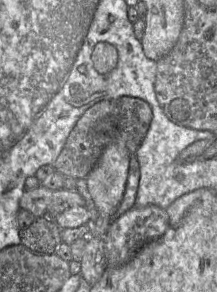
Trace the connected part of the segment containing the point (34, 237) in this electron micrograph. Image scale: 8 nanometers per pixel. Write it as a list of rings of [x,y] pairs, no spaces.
[[[37,217],[28,228],[19,231],[21,243],[35,254],[55,254],[62,243],[62,228],[44,217]]]

